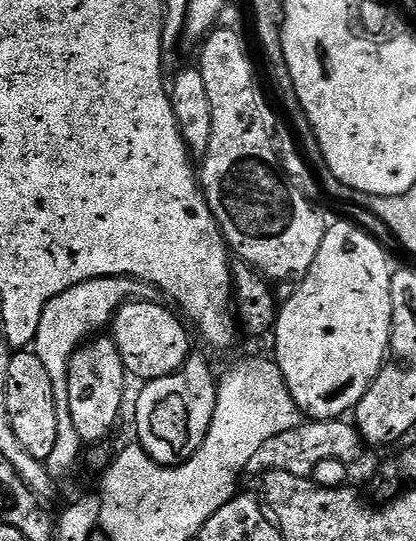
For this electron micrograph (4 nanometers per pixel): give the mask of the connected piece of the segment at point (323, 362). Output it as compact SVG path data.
M331 222L327 227L325 236L321 240L321 248L317 248L317 256L313 264L308 268L307 273L302 275L299 287L295 290L295 295L287 303L278 307L278 318L275 321L273 337L275 336L274 361L279 370L283 373L285 384L297 404L297 408L308 419L316 422L329 421L331 419L342 419L354 411L355 405L365 396L365 392L373 384L373 380L379 375L379 370L384 362L389 358L389 347L391 344L391 275L393 265L387 259L387 254L383 251L383 246L375 238L370 238L363 230L358 230L355 226L350 226L347 222Z

